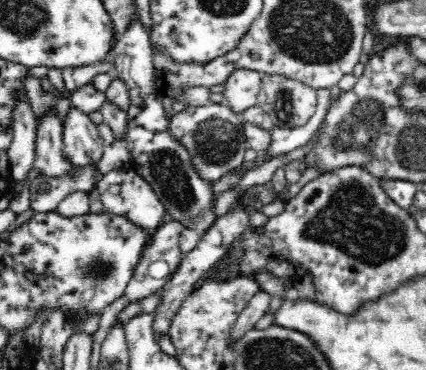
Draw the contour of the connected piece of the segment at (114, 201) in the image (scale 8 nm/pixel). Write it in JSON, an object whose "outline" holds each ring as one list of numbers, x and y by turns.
{"outline":[[135,168,127,170,117,169,101,176,95,188,99,192,100,200,106,207,107,211,120,215,129,221,132,221,135,225,140,225,145,229,157,229,164,222,165,206,161,204,159,198,151,184,146,181,141,174,135,171]]}

